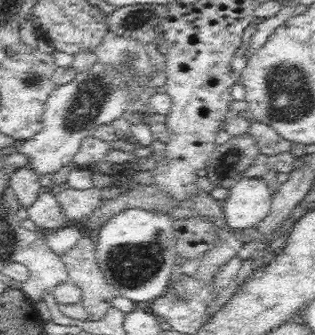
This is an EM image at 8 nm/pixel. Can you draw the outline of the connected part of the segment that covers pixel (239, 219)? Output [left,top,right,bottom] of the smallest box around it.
[222,177,273,230]

